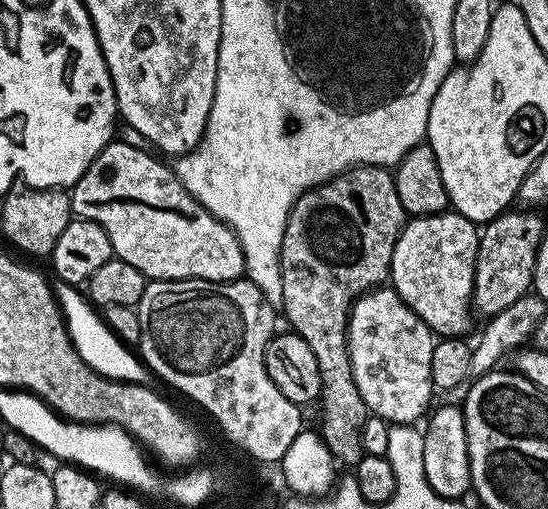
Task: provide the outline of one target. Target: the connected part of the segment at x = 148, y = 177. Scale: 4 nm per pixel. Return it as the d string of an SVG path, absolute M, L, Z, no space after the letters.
M106 144L69 189L71 213L79 220L99 224L108 234L114 256L128 262L128 266L136 266L150 280L211 280L223 284L239 279L246 271L246 259L234 231L199 204L173 171L157 160L157 155L149 156L142 150L137 144Z

